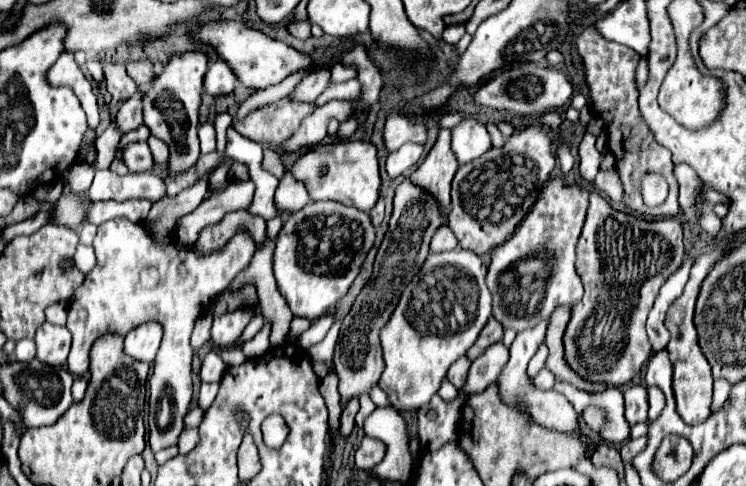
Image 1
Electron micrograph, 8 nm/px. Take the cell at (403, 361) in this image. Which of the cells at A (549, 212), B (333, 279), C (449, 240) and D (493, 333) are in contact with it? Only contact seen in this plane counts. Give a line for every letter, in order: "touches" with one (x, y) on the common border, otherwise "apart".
A: touches (488, 289)
B: apart
C: touches (444, 250)
D: touches (478, 336)

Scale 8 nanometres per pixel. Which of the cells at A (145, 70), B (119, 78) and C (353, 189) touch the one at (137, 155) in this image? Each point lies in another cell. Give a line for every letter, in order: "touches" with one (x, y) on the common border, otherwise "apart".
A: apart
B: apart
C: apart

